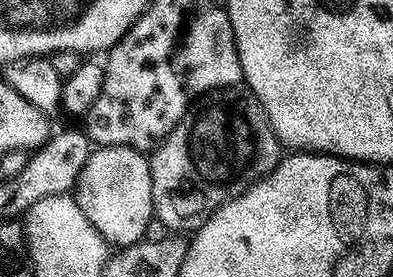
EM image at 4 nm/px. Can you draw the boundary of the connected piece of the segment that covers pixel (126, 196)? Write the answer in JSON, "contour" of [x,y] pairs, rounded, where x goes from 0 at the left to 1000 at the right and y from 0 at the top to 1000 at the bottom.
{"contour":[[[313,516],[277,520],[277,538],[247,534],[204,635],[204,661],[191,686],[193,729],[209,747],[219,791],[239,805],[239,819],[262,848],[265,866],[285,892],[323,892],[359,881],[366,856],[392,812],[392,758],[387,722],[387,588],[384,578],[354,534]]]}

